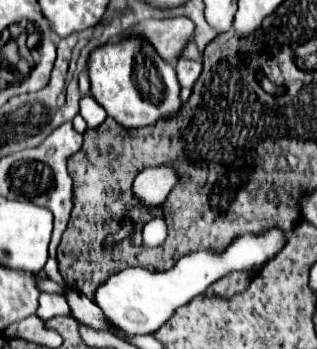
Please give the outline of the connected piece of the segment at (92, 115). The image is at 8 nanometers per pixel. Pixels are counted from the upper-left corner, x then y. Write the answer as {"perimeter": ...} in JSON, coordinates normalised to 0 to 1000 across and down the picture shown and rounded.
{"perimeter":[[[287,275],[256,281],[256,332],[262,332],[262,344],[274,350],[281,367],[319,361],[319,350],[338,338],[331,315],[325,315]]]}

